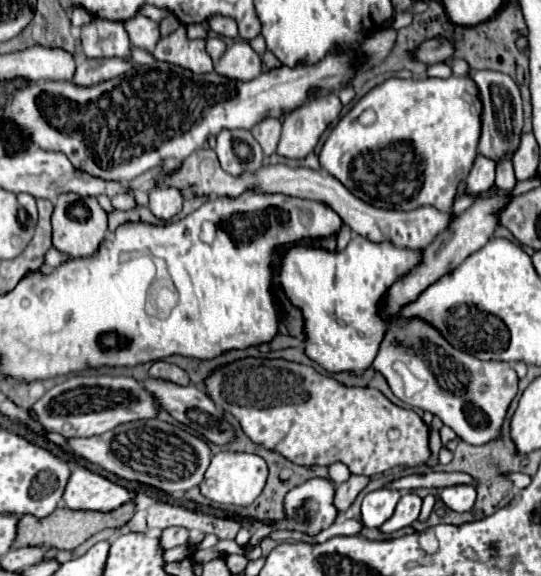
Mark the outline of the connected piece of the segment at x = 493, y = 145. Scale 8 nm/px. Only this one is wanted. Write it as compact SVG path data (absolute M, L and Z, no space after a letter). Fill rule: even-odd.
M476 71L472 75L474 83L478 85L480 97L482 97L482 135L478 149L484 157L492 159L496 163L496 187L498 189L514 189L516 177L512 167L512 155L518 149L520 135L522 135L522 99L520 89L514 83L512 77L498 73L498 71Z

